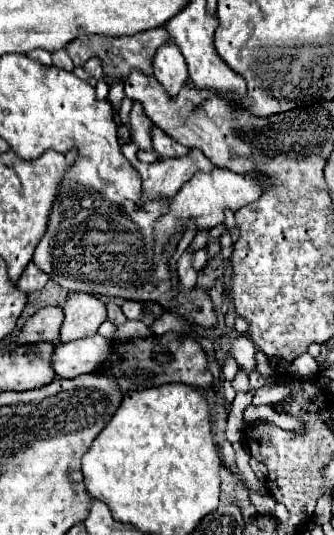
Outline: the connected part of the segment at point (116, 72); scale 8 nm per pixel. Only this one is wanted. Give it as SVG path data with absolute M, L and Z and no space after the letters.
M157 27L157 29L149 29L149 31L135 33L131 37L127 37L127 35L119 37L109 37L109 35L83 35L83 37L73 39L65 47L65 51L69 53L69 57L73 59L75 65L85 65L91 57L101 59L103 73L109 79L117 81L117 83L125 83L127 77L131 75L131 71L135 71L135 69L141 71L141 73L145 73L145 75L153 75L153 57L155 57L157 49L163 43L171 43L171 35L167 33L165 27Z

